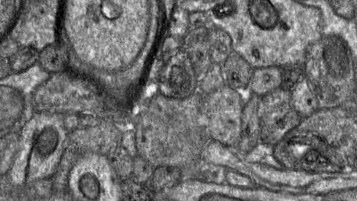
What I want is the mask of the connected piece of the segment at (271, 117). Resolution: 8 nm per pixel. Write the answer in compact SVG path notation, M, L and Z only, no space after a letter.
M281 88L260 98L259 117L260 141L272 146L276 146L303 119L292 107L291 91Z

